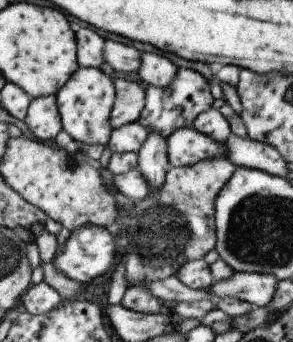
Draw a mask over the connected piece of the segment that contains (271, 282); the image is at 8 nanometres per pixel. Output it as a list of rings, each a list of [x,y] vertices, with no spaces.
[[[233,272],[227,279],[214,281],[207,289],[213,301],[232,297],[263,308],[271,299],[276,283],[277,280],[272,275],[257,272]]]

